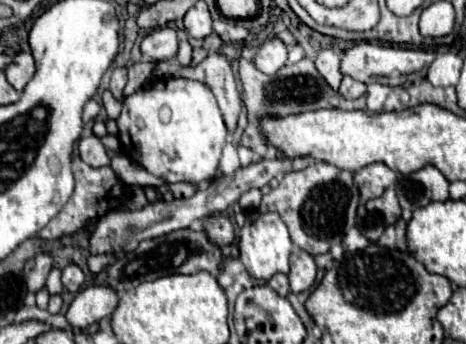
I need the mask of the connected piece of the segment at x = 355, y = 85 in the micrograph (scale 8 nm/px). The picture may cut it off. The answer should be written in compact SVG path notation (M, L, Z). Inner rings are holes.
M344 75L338 91L340 91L346 99L356 99L356 97L360 97L360 95L366 93L366 85L360 83L360 81L356 81L356 79L352 79L352 77L348 77L348 75Z

